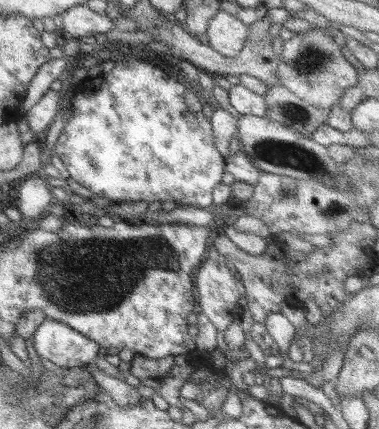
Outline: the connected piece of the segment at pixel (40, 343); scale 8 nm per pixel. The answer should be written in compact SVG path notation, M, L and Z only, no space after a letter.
M45 318L35 330L33 341L39 357L67 369L83 367L102 352L98 343L55 319Z

